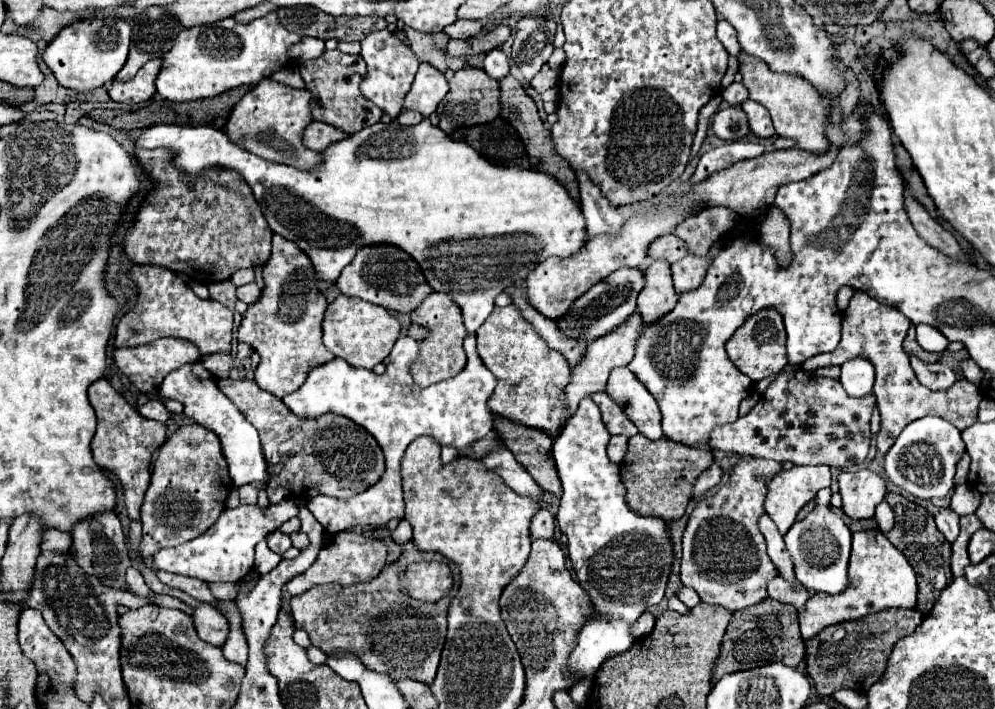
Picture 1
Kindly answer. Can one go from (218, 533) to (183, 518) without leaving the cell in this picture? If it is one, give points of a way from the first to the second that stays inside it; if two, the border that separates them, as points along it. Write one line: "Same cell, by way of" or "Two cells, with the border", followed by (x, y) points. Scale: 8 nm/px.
Two cells, with the border (154, 567), (152, 558), (156, 551), (164, 547), (181, 545), (183, 542), (195, 539), (198, 535), (205, 533), (218, 520), (219, 514), (225, 508)

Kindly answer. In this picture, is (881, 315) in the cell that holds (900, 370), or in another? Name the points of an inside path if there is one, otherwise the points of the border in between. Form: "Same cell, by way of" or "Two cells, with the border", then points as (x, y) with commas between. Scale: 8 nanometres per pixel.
Same cell, by way of (893, 342)

